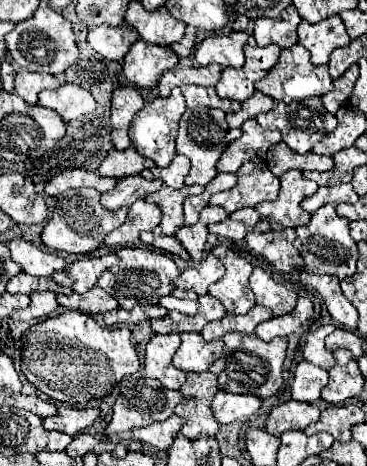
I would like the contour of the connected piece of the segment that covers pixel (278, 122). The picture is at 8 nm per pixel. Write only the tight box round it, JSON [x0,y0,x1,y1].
[256,97,336,153]

